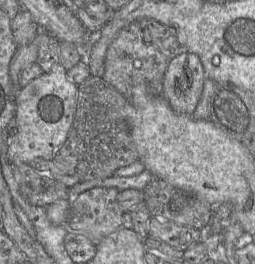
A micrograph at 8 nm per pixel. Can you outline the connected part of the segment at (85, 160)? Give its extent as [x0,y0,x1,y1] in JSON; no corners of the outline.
[52,21,168,182]

